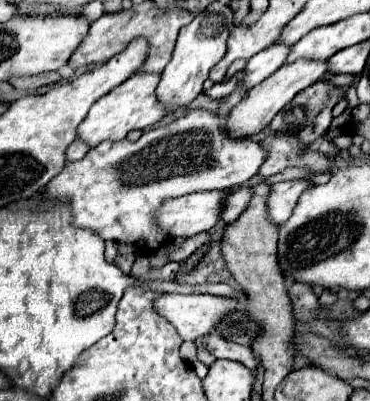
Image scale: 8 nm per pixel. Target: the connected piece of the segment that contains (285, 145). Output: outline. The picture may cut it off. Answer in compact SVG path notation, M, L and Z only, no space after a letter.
M288 133L268 135L260 145L268 151L268 159L258 171L262 177L276 175L286 167L302 167L314 173L326 173L332 167L332 159L328 159L320 151L304 149L296 135Z

